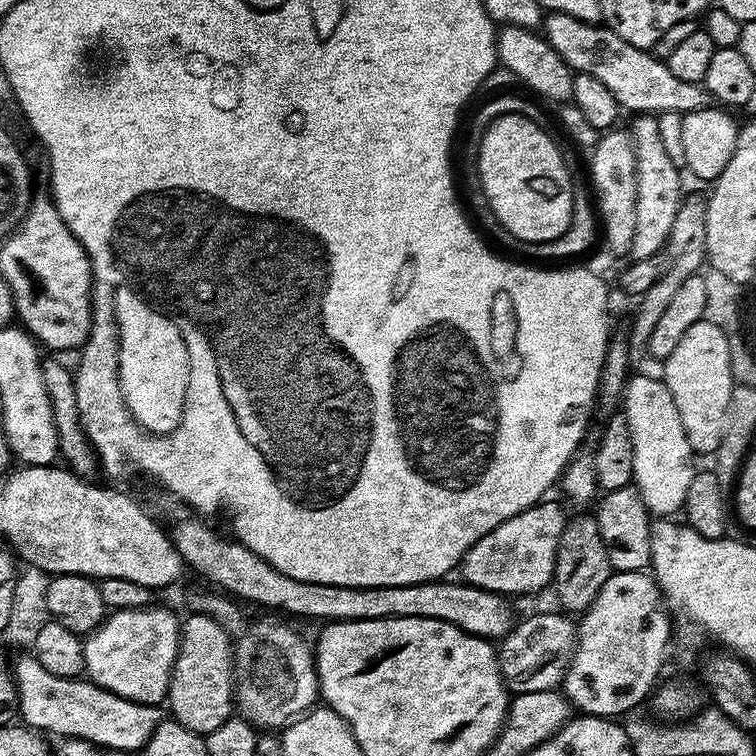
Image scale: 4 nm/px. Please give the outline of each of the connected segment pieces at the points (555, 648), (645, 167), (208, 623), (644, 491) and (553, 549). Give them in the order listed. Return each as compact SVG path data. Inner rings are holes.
M544 612L521 623L519 621L512 631L501 639L497 660L500 672L514 694L537 693L538 690L553 691L563 683L565 670L575 652L578 628L571 617L557 613Z
M640 114L630 127L633 154L636 159L637 178L637 217L635 233L630 253L633 261L648 259L661 255L665 251L670 230L674 226L674 218L682 206L680 200L680 175L678 169L670 162L658 130L658 120L652 114Z
M195 611L189 615L183 617L180 626L180 645L170 674L166 708L171 719L186 726L186 730L207 738L214 730L218 730L218 726L222 726L222 722L234 716L234 640L214 618Z
M633 375L622 393L622 415L630 426L630 438L634 442L632 478L635 488L640 491L640 497L653 517L675 517L675 512L679 513L684 507L686 490L690 490L694 453L690 442L686 442L678 406L674 406L674 398L663 379Z
M552 498L506 518L490 534L486 534L474 547L464 553L460 563L461 576L467 583L488 592L530 594L551 585L556 568L558 542L564 533L566 515Z

